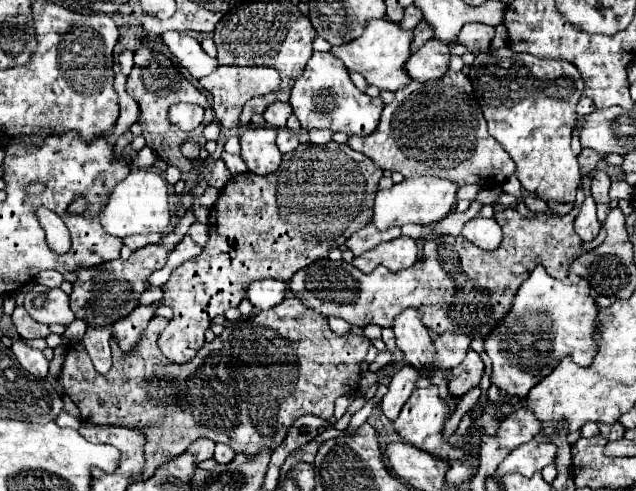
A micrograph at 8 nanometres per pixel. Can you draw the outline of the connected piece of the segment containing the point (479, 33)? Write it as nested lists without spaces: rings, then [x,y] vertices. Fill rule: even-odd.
[[[466,23],[458,33],[458,43],[468,47],[470,53],[490,51],[490,43],[494,39],[494,27],[482,23]]]

